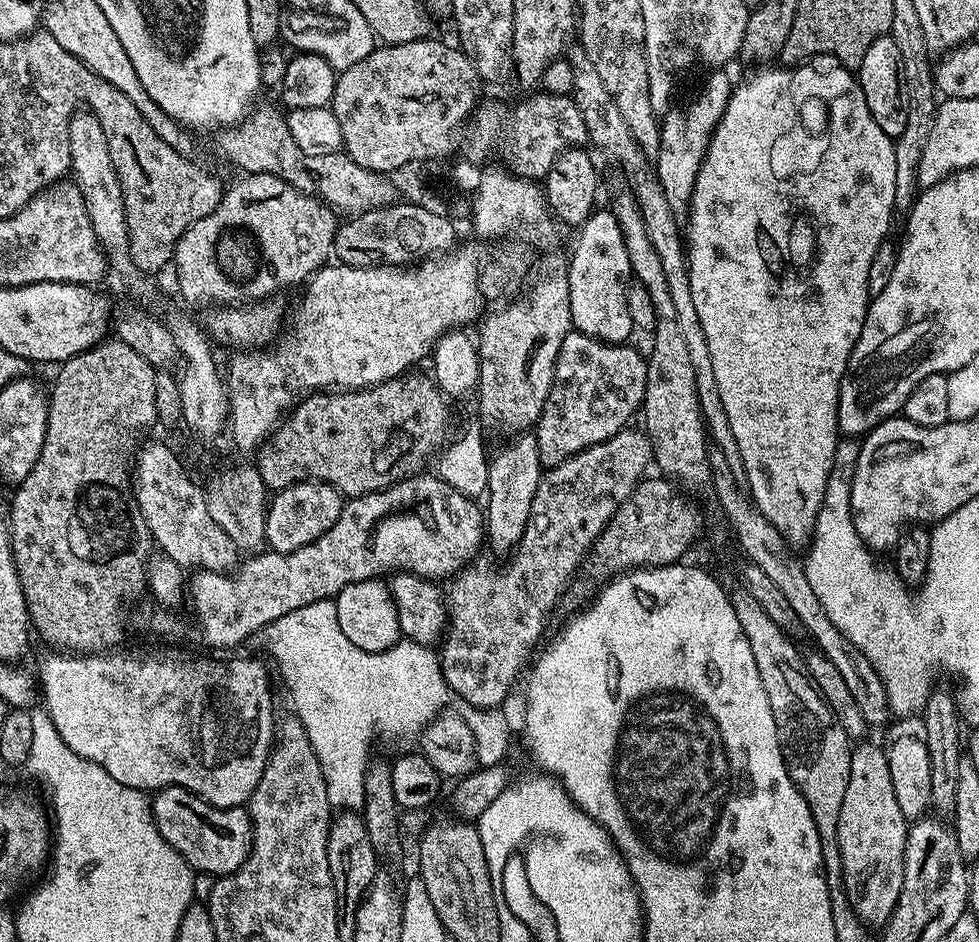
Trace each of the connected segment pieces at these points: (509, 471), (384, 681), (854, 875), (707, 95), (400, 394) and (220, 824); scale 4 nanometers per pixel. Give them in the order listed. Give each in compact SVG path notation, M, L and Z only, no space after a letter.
M520 434L517 440L512 440L500 453L493 455L488 461L488 491L486 501L486 536L493 542L495 548L505 554L511 553L519 544L522 534L528 525L530 518L530 506L534 506L534 494L538 494L538 486L542 475L542 465L540 462L540 451L535 435Z
M329 598L310 602L310 606L302 606L302 610L290 610L290 614L282 614L275 622L268 625L266 629L268 635L268 648L272 651L274 659L280 663L280 672L284 675L284 682L288 686L288 692L292 695L294 714L303 722L305 730L308 731L310 744L314 746L314 754L318 754L318 762L322 766L322 778L326 778L326 794L328 800L336 810L360 810L364 807L364 790L366 781L364 775L369 775L370 761L372 755L372 739L375 736L408 736L410 734L419 735L424 732L426 726L447 709L452 701L451 688L444 677L444 671L440 669L440 657L427 644L419 644L407 638L401 639L395 648L391 649L392 660L387 660L383 656L385 653L380 650L369 650L367 647L350 642L346 634L342 634L342 626L338 626L338 610L336 609L335 599Z
M857 743L852 750L850 782L846 782L842 814L838 814L838 846L842 854L844 889L853 910L865 924L883 926L898 902L898 894L902 894L904 851L910 824L898 807L898 798L894 798L887 751L868 743Z
M713 71L713 76L705 82L704 89L684 109L673 107L665 112L660 120L660 153L654 157L654 171L673 213L687 213L692 202L692 191L698 178L698 170L708 152L708 143L712 141L716 124L722 118L732 96L734 84L733 81L728 81L728 76L724 72L726 71Z
M401 374L375 388L305 395L271 439L261 447L265 448L260 452L258 467L265 486L278 493L295 484L315 482L336 488L345 498L355 498L380 492L400 480L407 480L409 476L421 475L425 471L424 463L432 455L435 457L449 439L448 423L452 420L448 413L450 400L429 377L428 381L424 376L408 375L412 374Z
M184 788L159 789L151 797L151 802L152 817L158 826L158 834L162 834L168 847L178 850L178 854L182 854L182 858L186 858L188 865L197 873L209 872L212 878L229 876L243 866L248 855L252 853L252 820L248 816L247 807L219 808Z

